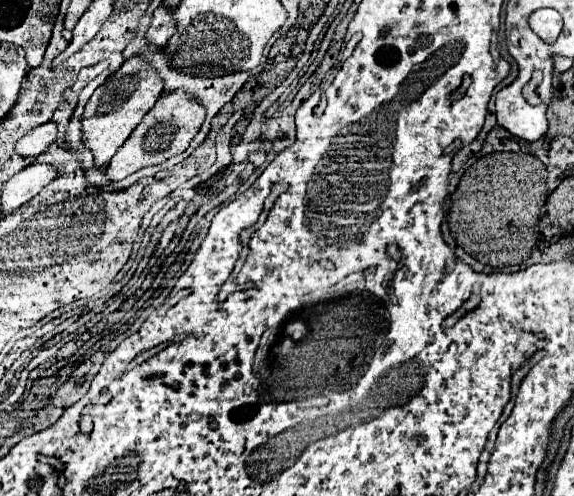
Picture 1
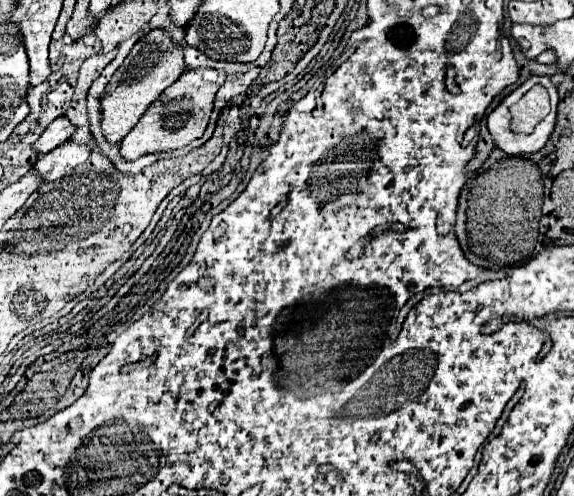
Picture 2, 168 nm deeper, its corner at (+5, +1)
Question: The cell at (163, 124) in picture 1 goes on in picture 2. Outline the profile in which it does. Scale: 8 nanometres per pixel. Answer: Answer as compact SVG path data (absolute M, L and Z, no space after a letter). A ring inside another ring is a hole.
M196 68L186 70L154 104L144 112L142 120L128 132L128 136L120 142L120 154L126 162L132 162L144 154L156 154L156 152L170 152L176 148L182 148L190 144L192 140L200 138L206 130L214 94L222 86L226 74L222 70L212 68Z

